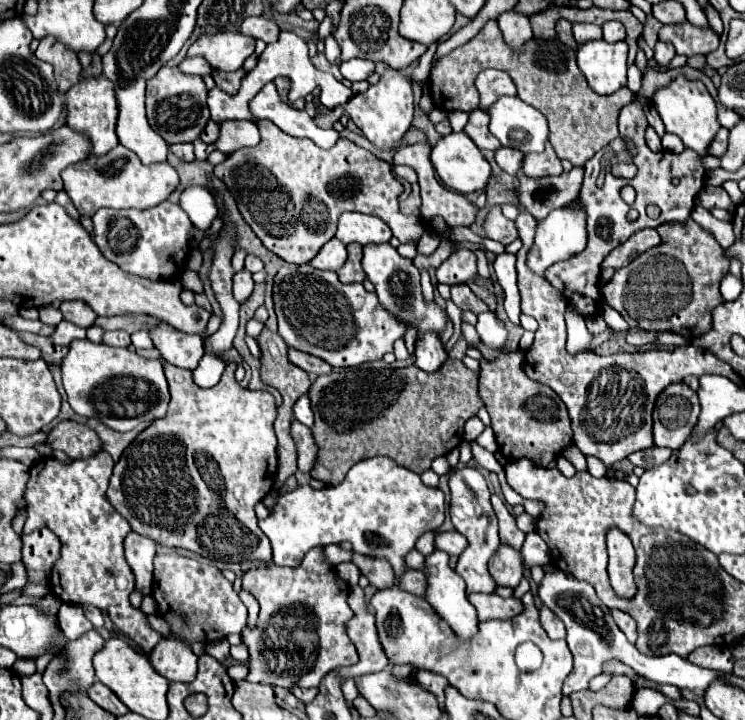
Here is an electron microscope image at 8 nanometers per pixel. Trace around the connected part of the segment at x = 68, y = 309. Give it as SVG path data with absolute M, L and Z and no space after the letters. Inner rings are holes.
M79 299L61 303L61 313L63 313L63 317L67 321L71 321L71 323L75 323L79 327L85 327L85 329L93 325L93 319L97 319L97 313L89 305L81 303Z

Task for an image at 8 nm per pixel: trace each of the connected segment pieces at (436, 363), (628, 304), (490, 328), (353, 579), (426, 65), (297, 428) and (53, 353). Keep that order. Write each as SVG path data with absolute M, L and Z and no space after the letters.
M421 335L421 339L415 341L415 347L417 347L415 365L427 373L437 371L447 359L447 353L445 353L445 347L443 347L439 335Z
M691 217L685 223L663 223L657 231L665 243L617 269L611 281L601 287L603 303L613 307L629 327L681 333L687 339L703 335L711 329L711 311L723 303L719 283L729 271L725 249Z
M491 311L481 313L479 319L477 319L475 329L477 329L479 337L481 337L487 345L491 345L493 349L503 349L505 339L507 339L507 331L505 331L503 323L497 319L495 313L491 313Z
M341 563L341 565L337 565L337 571L339 571L341 579L345 579L351 587L355 587L355 585L357 585L359 569L357 569L353 563Z
M431 43L431 45L427 47L427 51L423 53L423 57L419 59L417 67L415 67L413 73L411 73L411 81L413 81L415 85L419 85L421 89L425 87L425 77L427 77L429 71L431 71L431 63L433 63L433 57L435 57L436 50L437 43Z
M293 421L291 425L291 437L297 443L297 467L305 473L309 473L315 465L315 457L317 457L317 445L313 441L311 429Z
M19 333L21 339L29 345L35 345L39 351L41 351L41 359L47 363L47 365L59 365L61 359L67 355L67 347L61 347L61 345L55 345L49 337L41 337L41 335L33 335L33 333Z

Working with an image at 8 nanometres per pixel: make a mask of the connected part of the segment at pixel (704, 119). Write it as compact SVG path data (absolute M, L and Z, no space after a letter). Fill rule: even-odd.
M685 75L675 77L667 87L661 87L653 95L653 107L657 109L665 131L677 135L685 147L697 151L697 153L707 153L707 147L713 139L713 135L719 131L719 121L717 121L717 105L713 97L709 95L707 87L699 79L687 79Z

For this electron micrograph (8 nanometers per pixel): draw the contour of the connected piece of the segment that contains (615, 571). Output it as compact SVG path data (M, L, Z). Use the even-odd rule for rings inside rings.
M611 527L607 531L607 551L609 551L609 577L615 593L619 597L633 597L635 583L633 583L633 565L635 565L635 551L631 539Z

